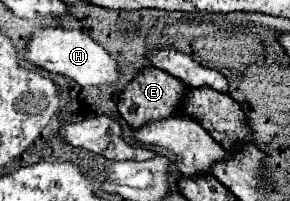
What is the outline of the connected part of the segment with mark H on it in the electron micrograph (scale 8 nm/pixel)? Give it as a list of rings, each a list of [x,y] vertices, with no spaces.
[[[39,29],[27,45],[27,59],[47,71],[61,73],[77,81],[81,87],[89,85],[113,85],[119,79],[119,65],[111,53],[95,43],[83,31],[67,31],[67,29]]]

